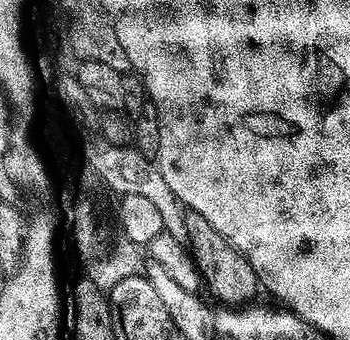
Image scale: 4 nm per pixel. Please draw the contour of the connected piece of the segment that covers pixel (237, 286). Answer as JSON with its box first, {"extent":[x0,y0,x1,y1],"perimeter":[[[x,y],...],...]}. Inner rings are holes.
{"extent":[183,211,259,306],"perimeter":[[[186,211],[185,222],[183,240],[199,270],[204,291],[206,293],[209,291],[221,303],[221,306],[245,306],[256,301],[253,299],[256,298],[257,292],[259,293],[259,281],[255,270],[251,270],[247,258],[243,258],[243,254],[239,254],[239,250],[235,250],[235,246],[228,244],[219,232],[199,214]]]}

